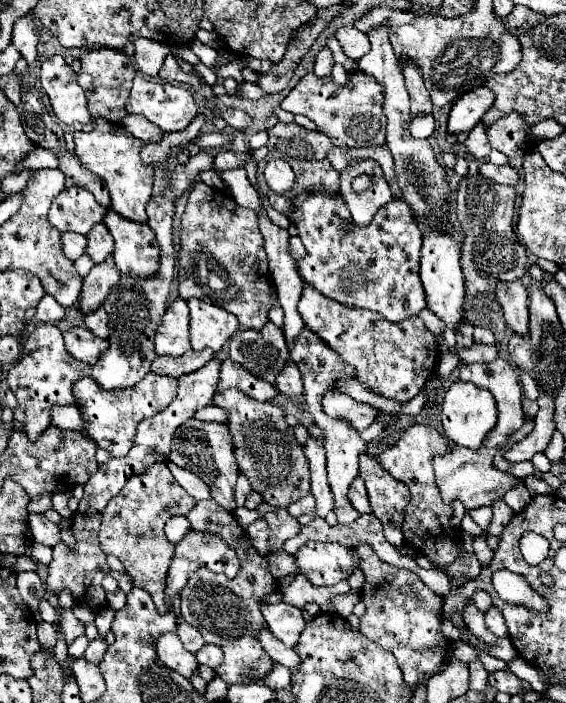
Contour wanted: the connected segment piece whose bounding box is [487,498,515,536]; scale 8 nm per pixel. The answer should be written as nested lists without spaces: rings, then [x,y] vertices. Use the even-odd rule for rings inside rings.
[[[503,498],[495,500],[495,504],[493,504],[491,508],[493,508],[493,520],[491,520],[491,526],[489,526],[487,534],[491,534],[491,536],[499,536],[501,530],[509,524],[509,520],[513,518],[515,512],[505,504]]]

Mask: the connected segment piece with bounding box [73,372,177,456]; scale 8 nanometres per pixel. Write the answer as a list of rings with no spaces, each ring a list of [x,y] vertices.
[[[149,372],[139,384],[131,388],[105,392],[91,378],[81,378],[81,382],[77,382],[77,386],[73,388],[73,394],[77,394],[77,406],[81,408],[87,422],[83,432],[91,436],[97,446],[107,450],[111,456],[125,456],[133,446],[133,434],[137,424],[165,410],[177,396],[177,380]]]

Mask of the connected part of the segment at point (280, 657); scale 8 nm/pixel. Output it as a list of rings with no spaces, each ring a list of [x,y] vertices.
[[[267,628],[261,630],[259,642],[261,642],[263,650],[273,658],[273,662],[277,662],[277,664],[289,668],[291,674],[297,674],[297,672],[299,672],[301,658],[297,656],[297,652],[285,648],[285,646],[281,646],[281,642],[277,642],[277,638],[273,638],[273,634],[271,634]]]

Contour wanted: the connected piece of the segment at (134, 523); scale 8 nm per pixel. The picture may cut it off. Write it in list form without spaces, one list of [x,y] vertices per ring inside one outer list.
[[[161,462],[157,466],[149,466],[145,474],[129,478],[125,488],[115,498],[111,498],[111,502],[101,514],[101,530],[99,530],[101,550],[105,554],[117,556],[123,562],[125,572],[133,578],[133,586],[149,592],[161,614],[167,610],[163,588],[165,588],[167,568],[175,550],[175,546],[167,542],[163,526],[169,518],[185,516],[187,512],[191,512],[193,506],[195,500],[175,482],[167,464]]]

